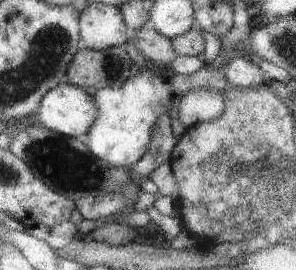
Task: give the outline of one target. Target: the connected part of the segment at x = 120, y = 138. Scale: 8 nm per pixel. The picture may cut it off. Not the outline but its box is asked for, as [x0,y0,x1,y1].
[84,68,171,170]

